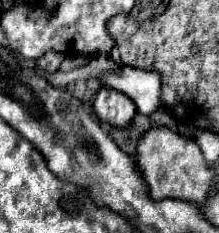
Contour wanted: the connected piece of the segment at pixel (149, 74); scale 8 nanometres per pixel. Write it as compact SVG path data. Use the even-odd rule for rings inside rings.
M120 65L116 71L100 77L102 85L128 95L140 115L154 115L162 109L162 75L158 71L142 71Z

